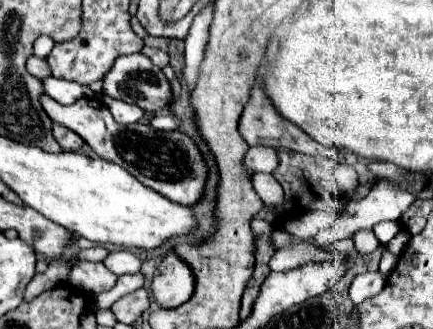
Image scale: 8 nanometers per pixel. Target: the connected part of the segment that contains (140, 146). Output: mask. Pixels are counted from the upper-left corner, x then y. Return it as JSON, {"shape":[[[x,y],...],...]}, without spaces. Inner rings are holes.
{"shape":[[[41,95],[41,105],[53,123],[59,123],[75,131],[101,159],[121,165],[145,187],[151,187],[157,193],[181,205],[193,205],[201,197],[207,177],[207,167],[201,159],[199,149],[187,135],[179,131],[167,131],[167,133],[155,131],[147,123],[135,123],[123,127],[111,117],[109,109],[97,99],[79,99],[73,105],[63,105],[51,99],[49,95]]]}

